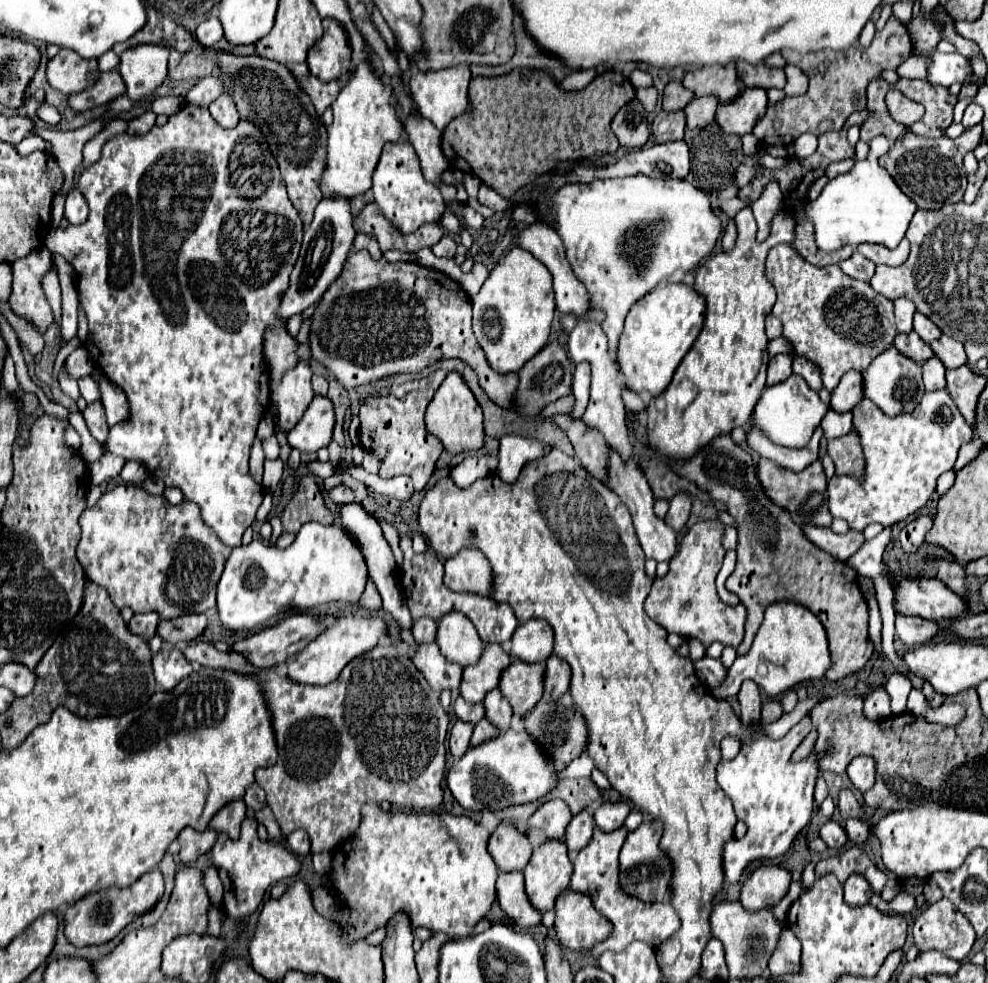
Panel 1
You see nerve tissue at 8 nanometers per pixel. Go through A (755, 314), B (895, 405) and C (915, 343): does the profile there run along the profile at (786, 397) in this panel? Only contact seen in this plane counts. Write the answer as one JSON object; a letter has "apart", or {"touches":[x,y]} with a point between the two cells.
{"A":{"touches":[755,405]},"B":"apart","C":"apart"}

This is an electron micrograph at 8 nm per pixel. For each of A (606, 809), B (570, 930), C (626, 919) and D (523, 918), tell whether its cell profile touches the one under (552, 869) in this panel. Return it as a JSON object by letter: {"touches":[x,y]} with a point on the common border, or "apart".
{"A":"apart","B":{"touches":[557,896]},"C":{"touches":[571,875]},"D":{"touches":[527,895]}}

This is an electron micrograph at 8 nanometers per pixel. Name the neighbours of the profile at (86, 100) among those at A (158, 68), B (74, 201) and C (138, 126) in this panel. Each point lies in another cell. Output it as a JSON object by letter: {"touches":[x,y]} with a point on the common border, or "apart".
{"A":{"touches":[122,79]},"B":"apart","C":"apart"}

